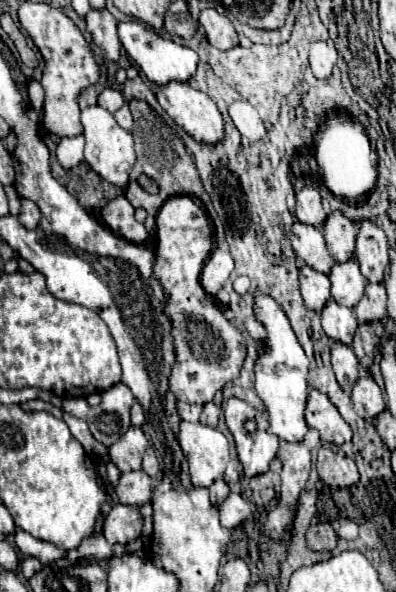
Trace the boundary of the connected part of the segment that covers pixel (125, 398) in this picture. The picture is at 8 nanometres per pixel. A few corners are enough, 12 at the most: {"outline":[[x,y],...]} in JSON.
{"outline":[[116,384],[90,408],[66,398],[64,412],[82,418],[104,446],[130,428],[134,396]]}

